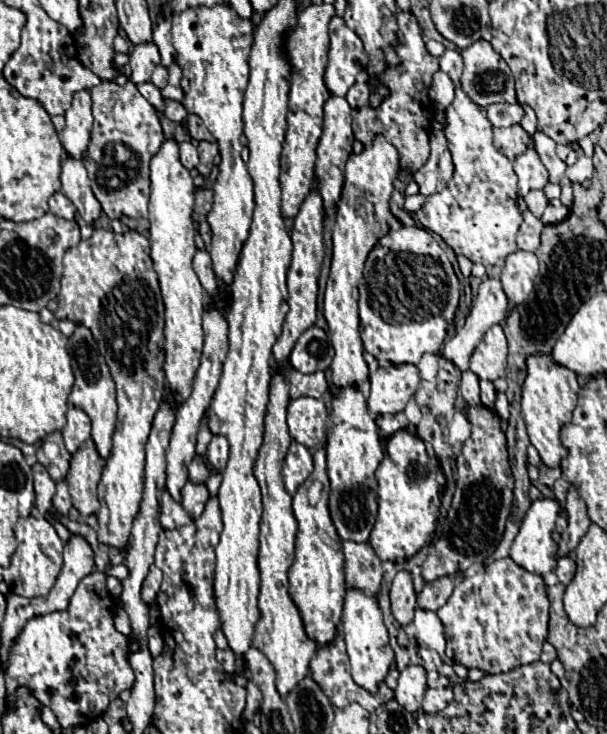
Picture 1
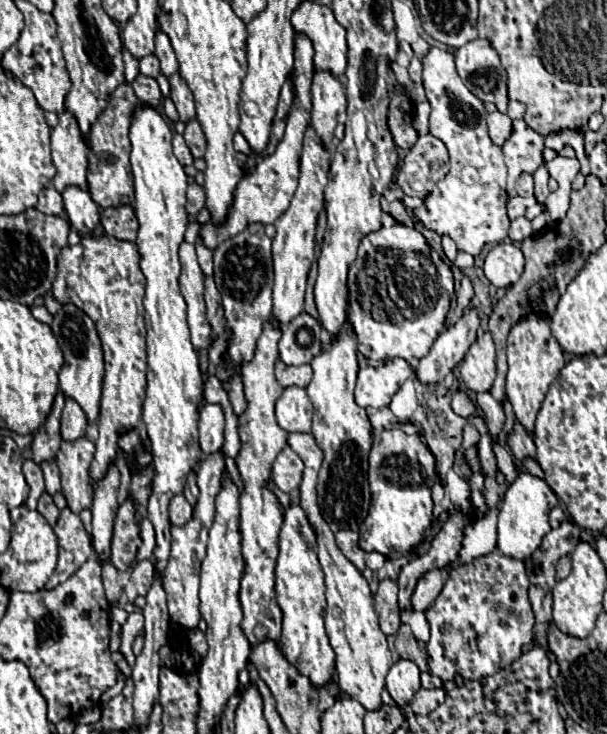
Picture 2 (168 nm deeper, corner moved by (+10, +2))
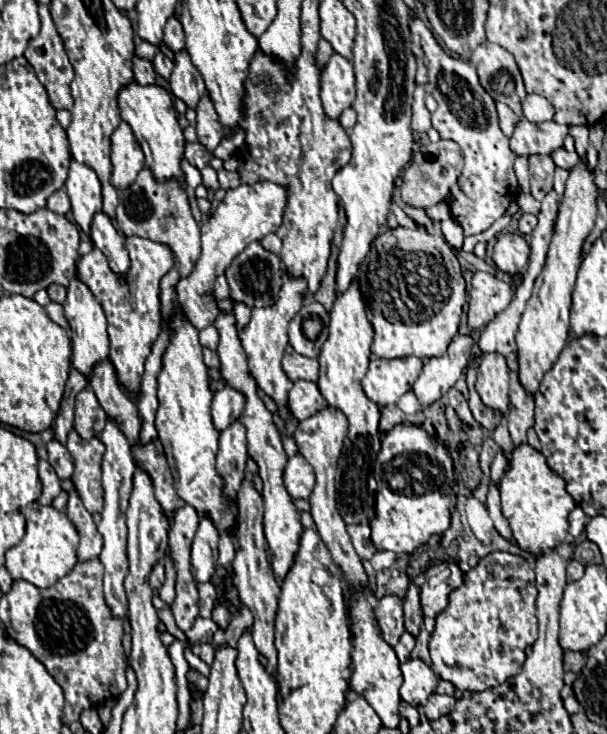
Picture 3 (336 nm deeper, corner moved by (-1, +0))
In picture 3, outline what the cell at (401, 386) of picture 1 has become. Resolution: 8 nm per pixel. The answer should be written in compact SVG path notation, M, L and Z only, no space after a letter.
M370 356L370 368L362 378L366 396L378 406L392 406L406 394L422 370L422 360L416 356L406 358L376 358Z

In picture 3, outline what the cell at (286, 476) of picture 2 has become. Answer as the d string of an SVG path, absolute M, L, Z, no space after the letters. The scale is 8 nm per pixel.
M300 454L288 460L286 470L284 470L284 486L292 498L306 500L312 494L312 488L314 488L312 466L308 466L308 462L304 462Z

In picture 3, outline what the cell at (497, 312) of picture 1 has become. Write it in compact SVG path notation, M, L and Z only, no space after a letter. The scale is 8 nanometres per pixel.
M458 334L450 342L444 356L424 360L422 374L412 386L412 392L420 400L422 410L426 410L430 404L440 400L464 374L472 358L472 346L474 346L474 340L470 336Z

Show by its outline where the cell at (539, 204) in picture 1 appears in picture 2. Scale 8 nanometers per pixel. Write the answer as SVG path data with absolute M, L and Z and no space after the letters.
M521 174L519 176L517 194L519 196L533 196L533 176L531 174Z

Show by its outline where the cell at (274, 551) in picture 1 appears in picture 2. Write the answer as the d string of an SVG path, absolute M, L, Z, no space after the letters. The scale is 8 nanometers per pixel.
M267 322L265 330L257 342L255 358L249 364L243 364L241 368L241 380L247 400L247 410L239 416L239 438L241 438L241 450L235 458L241 480L243 480L243 492L241 492L241 536L243 536L243 558L245 558L245 576L241 580L241 608L243 608L243 630L249 638L251 646L273 640L279 642L281 638L281 608L275 600L275 564L279 554L279 530L283 524L281 504L277 496L267 488L271 482L269 468L275 460L275 456L283 450L287 444L287 432L279 428L275 420L275 402L283 392L283 386L275 378L275 362L279 358L279 338L281 330Z

